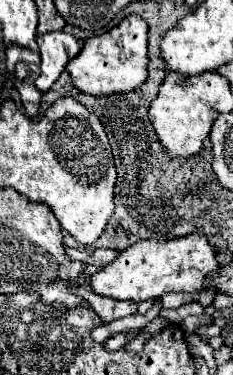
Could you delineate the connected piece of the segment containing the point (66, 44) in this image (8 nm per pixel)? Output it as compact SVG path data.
M63 30L45 32L37 38L37 42L41 54L41 74L35 80L35 88L39 92L47 92L65 70L67 62L79 54L81 42L73 34L67 34Z

